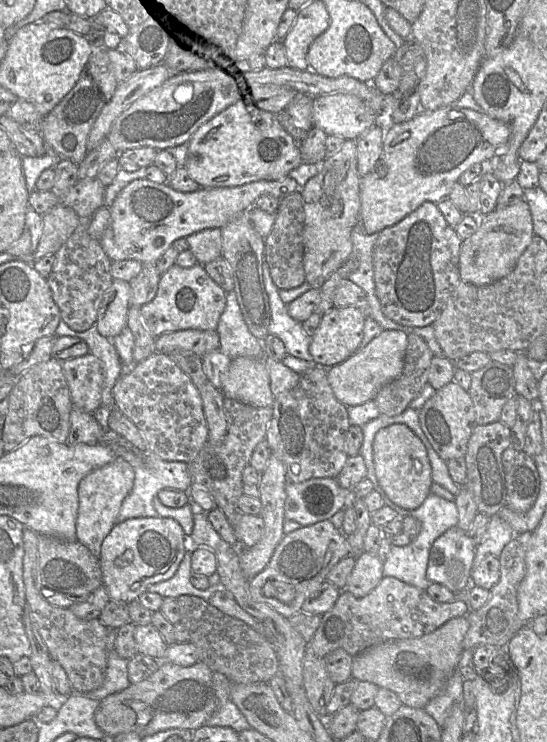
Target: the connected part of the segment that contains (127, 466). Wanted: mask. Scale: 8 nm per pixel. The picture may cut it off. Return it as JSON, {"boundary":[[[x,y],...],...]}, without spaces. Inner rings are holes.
{"boundary":[[[122,457],[92,471],[78,486],[77,540],[96,557],[100,558],[103,540],[117,522],[123,501],[132,490],[135,479],[133,466]]]}

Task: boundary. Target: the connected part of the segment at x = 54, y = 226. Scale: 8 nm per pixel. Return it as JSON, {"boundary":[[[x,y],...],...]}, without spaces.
{"boundary":[[[62,204],[46,212],[42,216],[42,235],[34,252],[34,260],[54,255],[80,223],[81,220],[76,212]]]}

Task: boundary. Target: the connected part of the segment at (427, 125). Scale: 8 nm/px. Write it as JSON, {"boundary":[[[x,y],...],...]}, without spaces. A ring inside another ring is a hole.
{"boundary":[[[454,103],[430,112],[420,112],[412,119],[393,123],[383,138],[383,149],[374,169],[360,179],[360,212],[367,234],[380,233],[384,228],[401,221],[425,201],[438,203],[448,198],[460,175],[475,163],[488,161],[506,148],[510,139],[509,126],[483,111],[460,108]]]}

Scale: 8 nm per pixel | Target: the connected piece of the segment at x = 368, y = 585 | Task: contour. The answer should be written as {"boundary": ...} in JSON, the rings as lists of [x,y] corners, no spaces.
{"boundary":[[[360,552],[355,556],[355,564],[344,590],[355,597],[366,596],[383,578],[382,570],[383,561],[378,556]]]}

